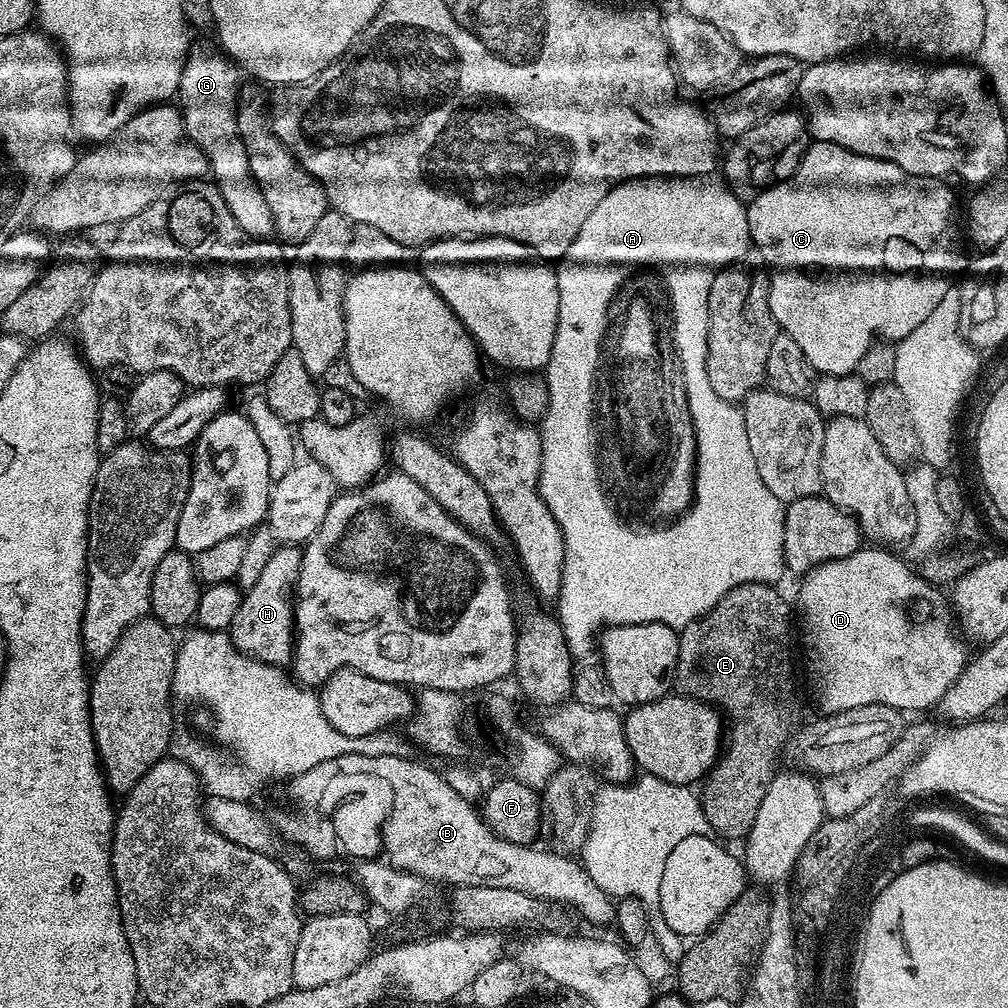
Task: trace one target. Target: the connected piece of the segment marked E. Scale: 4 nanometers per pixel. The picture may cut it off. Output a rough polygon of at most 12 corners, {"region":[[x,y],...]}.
{"region":[[771,584],[679,629],[675,691],[727,735],[700,805],[739,841],[797,727]]}

